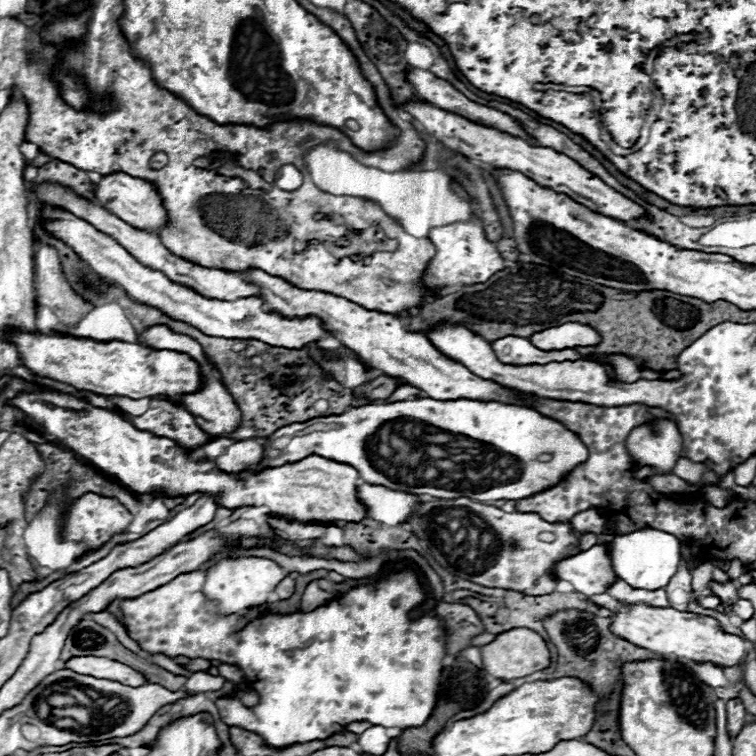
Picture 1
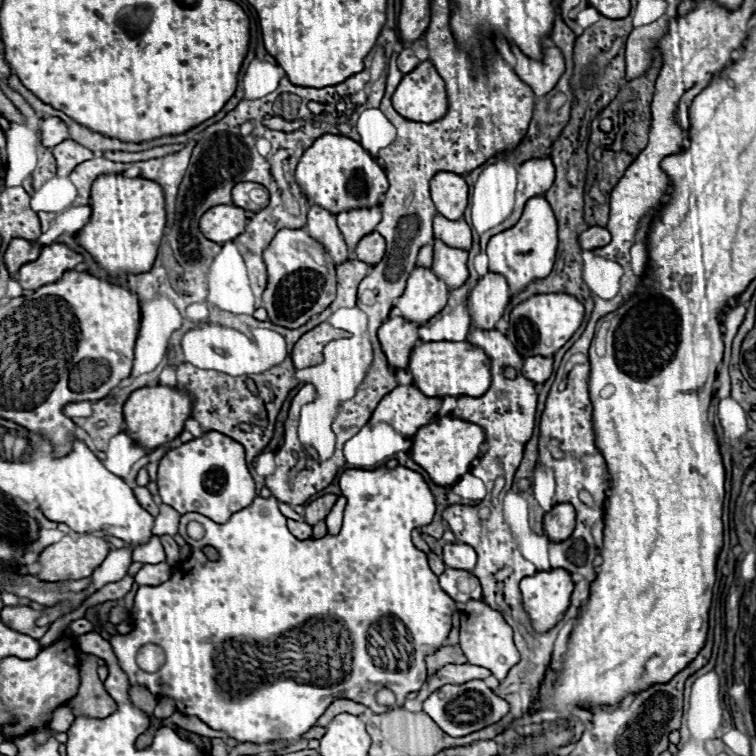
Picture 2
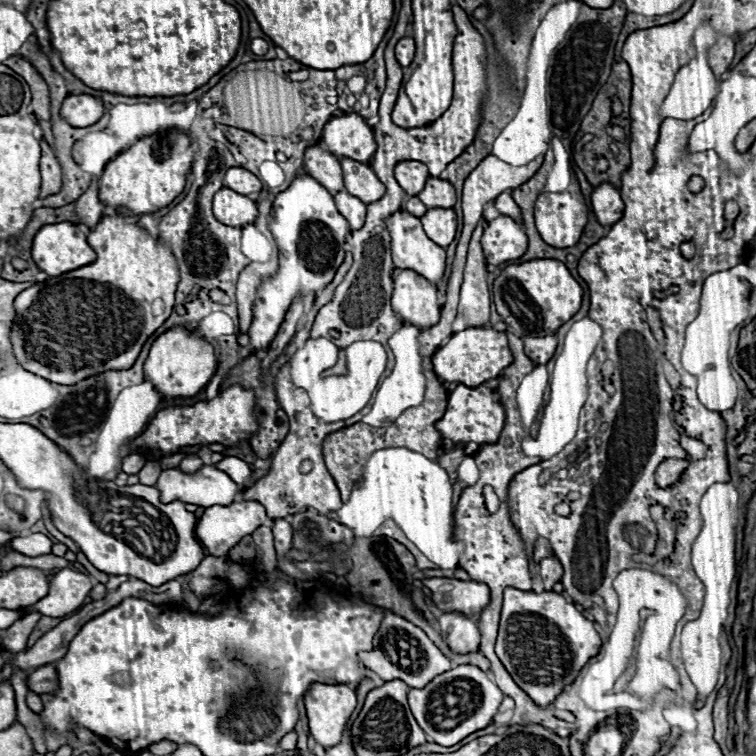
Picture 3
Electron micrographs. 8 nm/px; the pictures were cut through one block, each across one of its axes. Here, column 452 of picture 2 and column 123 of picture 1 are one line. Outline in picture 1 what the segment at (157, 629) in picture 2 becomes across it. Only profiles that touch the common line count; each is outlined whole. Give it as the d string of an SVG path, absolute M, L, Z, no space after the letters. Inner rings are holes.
M400 566L400 568L386 570L380 576L372 578L370 582L350 588L344 594L344 602L332 600L326 606L320 606L320 608L316 608L312 612L268 614L268 616L262 616L262 618L254 620L252 624L244 626L238 634L236 634L236 630L232 630L236 626L236 616L218 618L214 614L214 602L206 602L206 598L202 596L200 588L204 584L204 578L206 578L204 570L186 572L182 576L176 576L170 584L164 584L162 588L156 588L154 592L146 592L140 598L134 598L134 600L122 600L120 608L124 612L124 620L126 620L130 638L136 640L144 652L164 654L164 656L170 656L170 658L174 658L174 656L186 656L186 658L222 660L222 662L228 662L228 664L236 664L246 674L248 685L255 688L255 692L260 696L260 702L254 707L246 707L237 698L217 699L215 704L219 710L221 720L226 725L246 728L246 730L262 736L266 740L266 744L270 744L272 748L284 748L284 746L292 746L292 744L304 744L304 742L310 742L310 740L326 740L332 734L344 730L346 724L350 724L350 722L362 722L362 720L366 720L366 722L370 722L374 726L384 726L384 728L394 728L394 726L396 728L416 728L416 726L422 726L430 718L430 714L432 714L432 710L436 706L436 696L438 696L438 686L440 686L440 676L442 676L442 658L446 656L446 638L448 638L448 632L446 632L446 626L442 626L440 618L436 614L432 614L432 612L426 612L418 620L410 618L410 612L414 608L418 608L426 600L426 590L424 590L424 586L420 582L420 576L414 572L414 568Z

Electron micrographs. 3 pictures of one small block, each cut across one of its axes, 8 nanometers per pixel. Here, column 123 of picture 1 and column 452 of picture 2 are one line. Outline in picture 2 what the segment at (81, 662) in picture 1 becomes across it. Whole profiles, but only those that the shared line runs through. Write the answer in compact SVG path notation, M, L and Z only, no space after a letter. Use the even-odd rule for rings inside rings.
M446 664L440 670L436 670L422 686L420 690L420 698L428 698L436 688L444 686L444 684L464 684L468 680L484 680L486 676L490 676L490 672L486 668L480 666L472 666L472 664Z

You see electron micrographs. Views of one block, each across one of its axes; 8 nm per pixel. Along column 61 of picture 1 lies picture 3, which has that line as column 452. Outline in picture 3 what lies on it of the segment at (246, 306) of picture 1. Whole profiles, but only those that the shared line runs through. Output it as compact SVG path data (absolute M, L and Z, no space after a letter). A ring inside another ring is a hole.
M428 208L420 220L428 238L440 244L442 248L446 248L454 240L458 226L452 208Z

